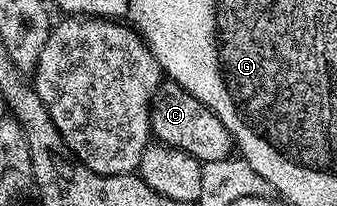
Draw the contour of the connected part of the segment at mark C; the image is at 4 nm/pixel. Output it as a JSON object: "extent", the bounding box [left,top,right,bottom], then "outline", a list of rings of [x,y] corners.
{"extent":[150,78,234,164],"outline":[[[169,78],[163,79],[150,103],[150,131],[157,143],[184,150],[203,164],[229,160],[232,156],[234,139],[228,134],[224,122],[216,118],[211,108],[206,108],[195,96],[188,94],[188,90]]]}

